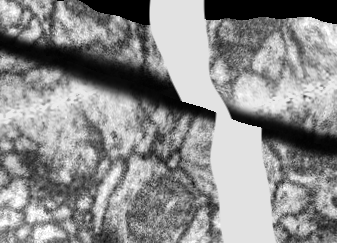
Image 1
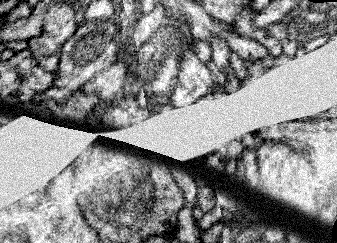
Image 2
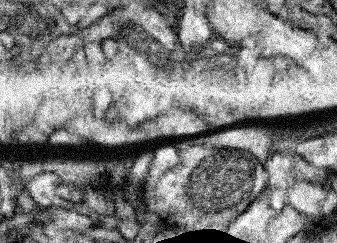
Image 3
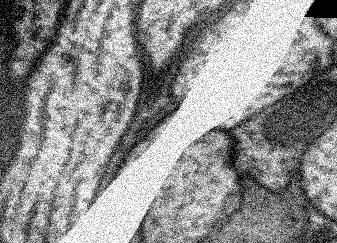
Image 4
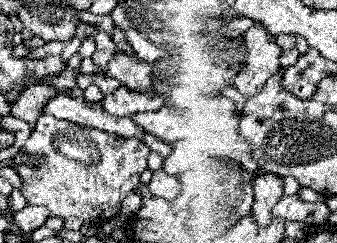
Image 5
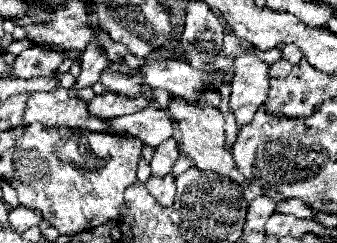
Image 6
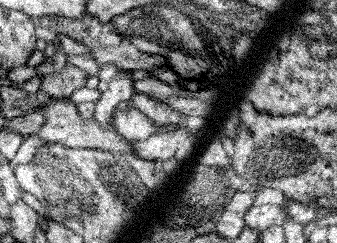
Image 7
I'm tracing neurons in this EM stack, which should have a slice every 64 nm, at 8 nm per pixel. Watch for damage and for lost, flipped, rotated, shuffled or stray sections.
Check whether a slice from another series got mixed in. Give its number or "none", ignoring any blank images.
4

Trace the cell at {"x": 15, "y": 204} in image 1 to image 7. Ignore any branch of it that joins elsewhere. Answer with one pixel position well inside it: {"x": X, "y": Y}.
{"x": 66, "y": 242}

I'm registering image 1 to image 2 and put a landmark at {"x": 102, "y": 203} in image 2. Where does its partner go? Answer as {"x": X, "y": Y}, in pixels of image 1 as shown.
{"x": 171, "y": 224}

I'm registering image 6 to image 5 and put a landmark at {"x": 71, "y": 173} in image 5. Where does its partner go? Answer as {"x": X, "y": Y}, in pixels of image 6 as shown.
{"x": 65, "y": 177}

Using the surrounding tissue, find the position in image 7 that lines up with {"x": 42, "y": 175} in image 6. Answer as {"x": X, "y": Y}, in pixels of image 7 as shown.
{"x": 80, "y": 198}

